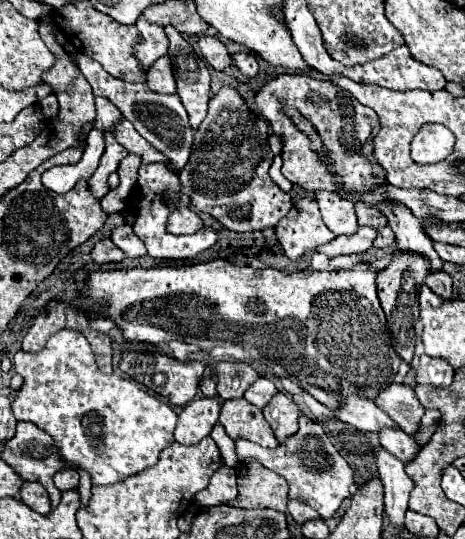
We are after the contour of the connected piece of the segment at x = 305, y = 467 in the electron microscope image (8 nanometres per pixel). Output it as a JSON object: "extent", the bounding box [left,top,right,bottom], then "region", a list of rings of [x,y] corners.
{"extent":[234,416,354,520],"region":[[[300,416],[300,428],[296,434],[288,436],[282,444],[276,448],[264,448],[256,442],[236,438],[234,440],[236,456],[240,462],[260,462],[264,468],[280,474],[288,482],[288,500],[298,500],[314,508],[322,520],[330,520],[336,510],[340,508],[342,500],[352,496],[354,490],[354,470],[348,466],[348,462],[340,456],[340,452],[330,442],[324,428],[310,420],[308,416]]]}

